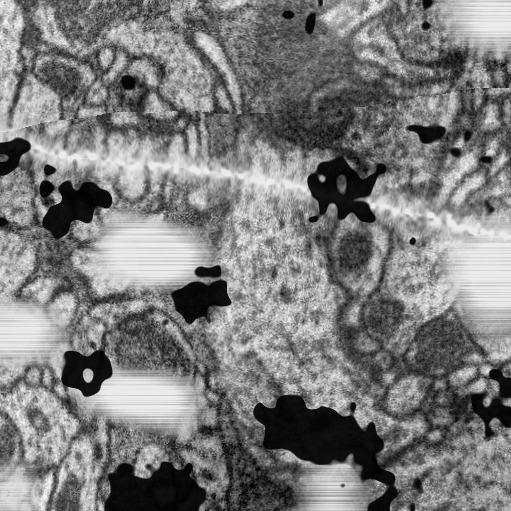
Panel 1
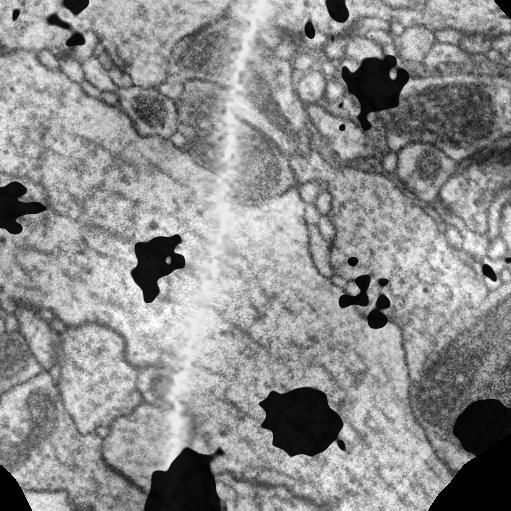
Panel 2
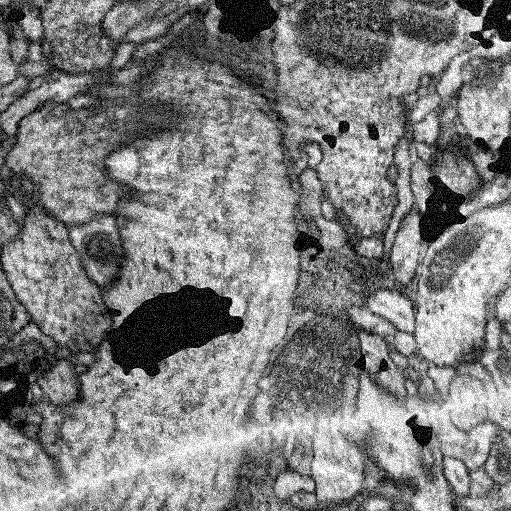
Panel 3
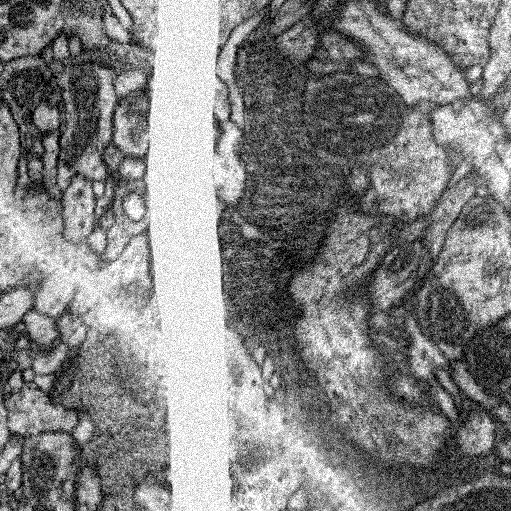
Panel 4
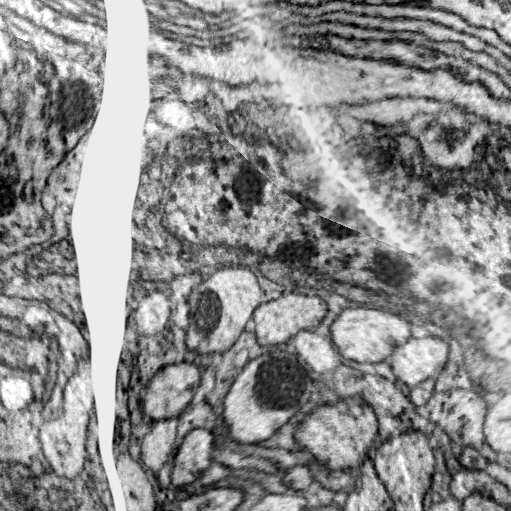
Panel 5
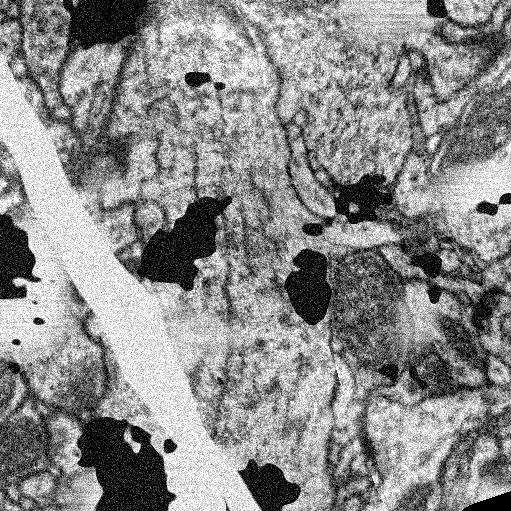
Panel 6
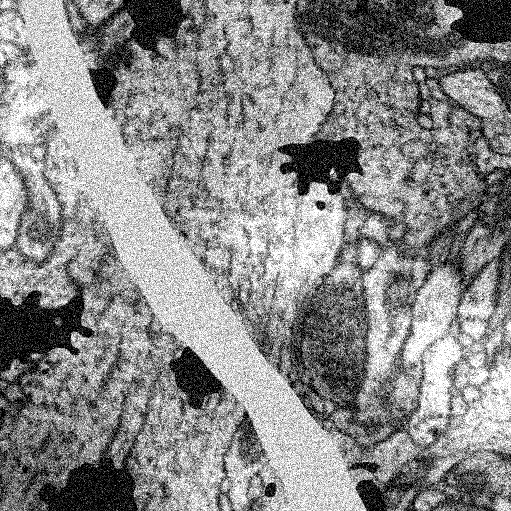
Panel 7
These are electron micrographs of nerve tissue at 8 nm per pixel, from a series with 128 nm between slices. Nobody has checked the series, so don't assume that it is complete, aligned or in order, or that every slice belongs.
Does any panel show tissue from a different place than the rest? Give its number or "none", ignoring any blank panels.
5

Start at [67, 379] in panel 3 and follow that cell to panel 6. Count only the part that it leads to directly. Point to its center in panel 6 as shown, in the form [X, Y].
[72, 450]

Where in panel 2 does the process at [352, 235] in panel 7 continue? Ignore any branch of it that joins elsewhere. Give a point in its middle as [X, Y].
[309, 192]

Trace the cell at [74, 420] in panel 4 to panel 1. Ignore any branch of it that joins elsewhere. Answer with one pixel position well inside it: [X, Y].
[59, 425]

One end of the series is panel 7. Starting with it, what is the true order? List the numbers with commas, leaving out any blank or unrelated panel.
7, 2, 6, 3, 1, 4

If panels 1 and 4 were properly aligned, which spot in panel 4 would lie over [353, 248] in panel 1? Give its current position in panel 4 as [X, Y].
[420, 247]

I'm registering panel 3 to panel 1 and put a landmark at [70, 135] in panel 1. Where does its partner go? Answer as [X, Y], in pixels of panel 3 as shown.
[422, 134]

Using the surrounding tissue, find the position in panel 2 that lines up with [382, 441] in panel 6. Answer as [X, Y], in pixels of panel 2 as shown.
[134, 47]

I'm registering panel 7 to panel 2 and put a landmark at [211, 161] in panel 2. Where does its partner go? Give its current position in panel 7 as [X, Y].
[303, 339]

